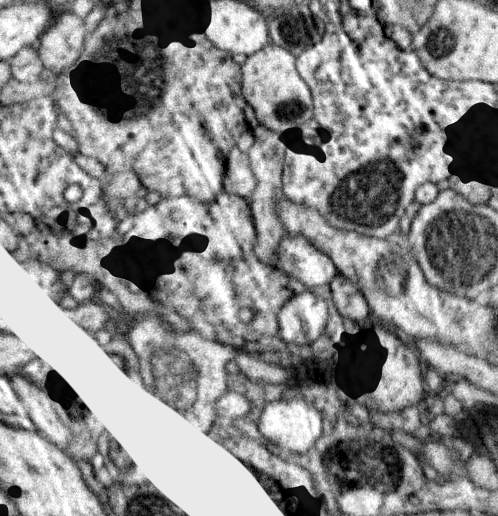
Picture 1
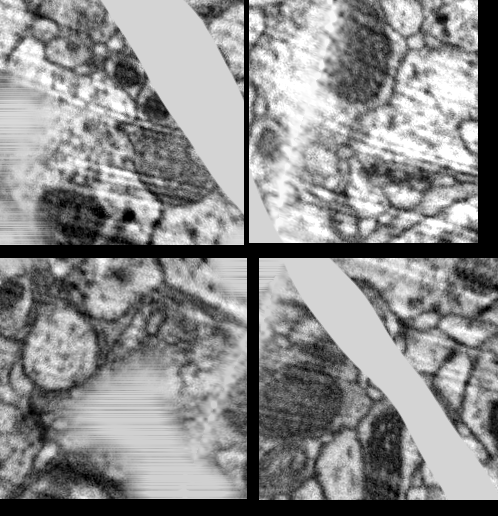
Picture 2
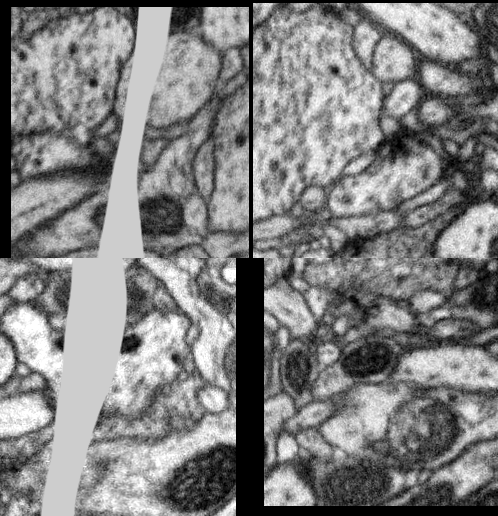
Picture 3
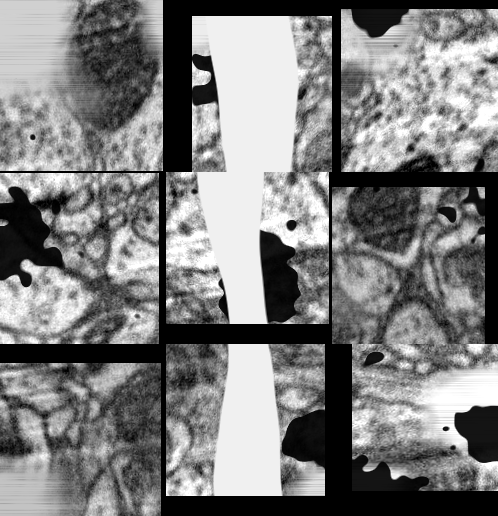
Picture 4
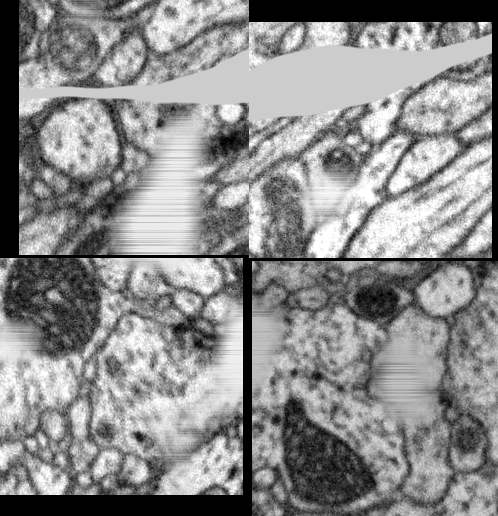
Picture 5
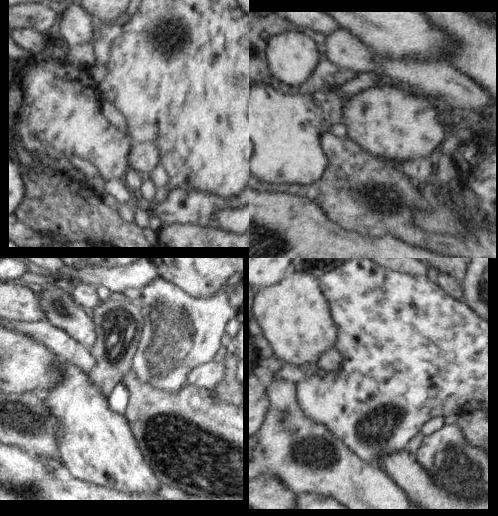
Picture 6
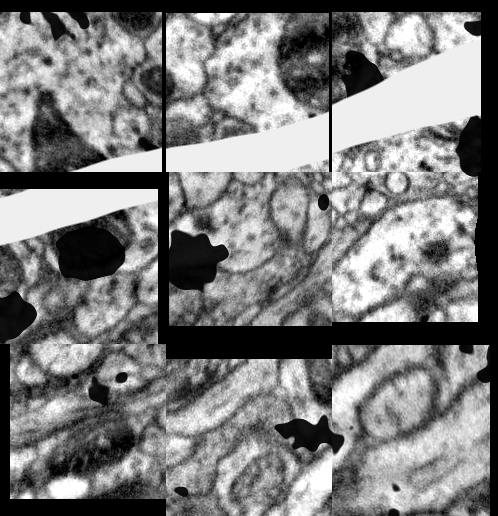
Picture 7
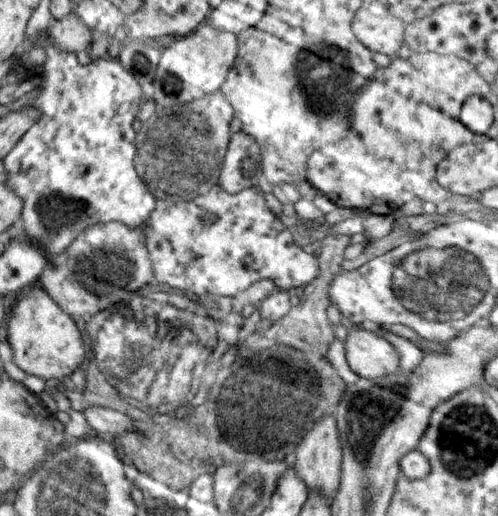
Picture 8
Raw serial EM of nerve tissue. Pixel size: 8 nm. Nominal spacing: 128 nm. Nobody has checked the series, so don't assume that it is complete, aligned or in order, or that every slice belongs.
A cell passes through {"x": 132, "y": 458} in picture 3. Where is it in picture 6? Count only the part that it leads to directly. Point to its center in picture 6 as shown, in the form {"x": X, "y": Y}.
{"x": 194, "y": 445}

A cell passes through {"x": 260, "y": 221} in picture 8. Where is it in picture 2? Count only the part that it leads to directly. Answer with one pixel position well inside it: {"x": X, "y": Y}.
{"x": 469, "y": 263}

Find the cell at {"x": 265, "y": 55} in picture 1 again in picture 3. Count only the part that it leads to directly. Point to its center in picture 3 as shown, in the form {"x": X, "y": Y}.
{"x": 180, "y": 82}

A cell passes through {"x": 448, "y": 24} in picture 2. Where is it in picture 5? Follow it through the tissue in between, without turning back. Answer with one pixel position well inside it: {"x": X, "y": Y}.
{"x": 146, "y": 282}

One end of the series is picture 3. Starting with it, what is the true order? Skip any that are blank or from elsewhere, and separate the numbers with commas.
3, 6, 1, 5, 7, 4, 2, 8

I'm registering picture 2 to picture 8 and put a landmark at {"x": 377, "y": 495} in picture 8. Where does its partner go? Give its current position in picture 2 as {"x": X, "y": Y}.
{"x": 393, "y": 495}

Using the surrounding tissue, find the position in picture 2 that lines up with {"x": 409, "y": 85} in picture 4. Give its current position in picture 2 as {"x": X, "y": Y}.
{"x": 91, "y": 111}

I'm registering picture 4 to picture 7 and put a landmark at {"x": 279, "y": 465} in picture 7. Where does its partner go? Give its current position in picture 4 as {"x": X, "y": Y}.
{"x": 131, "y": 453}

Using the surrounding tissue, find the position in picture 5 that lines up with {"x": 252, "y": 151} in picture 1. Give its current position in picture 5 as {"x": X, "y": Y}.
{"x": 436, "y": 428}

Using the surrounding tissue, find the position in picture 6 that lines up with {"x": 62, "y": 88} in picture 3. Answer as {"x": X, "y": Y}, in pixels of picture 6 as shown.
{"x": 415, "y": 348}

